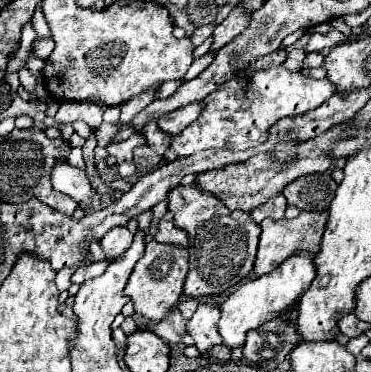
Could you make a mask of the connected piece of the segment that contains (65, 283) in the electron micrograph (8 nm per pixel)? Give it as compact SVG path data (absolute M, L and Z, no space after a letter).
M81 261L81 263L73 265L73 267L65 267L65 269L61 269L61 271L57 273L57 287L59 287L59 291L67 291L67 289L69 289L69 285L71 285L71 275L77 271L79 265L85 265L85 261Z

